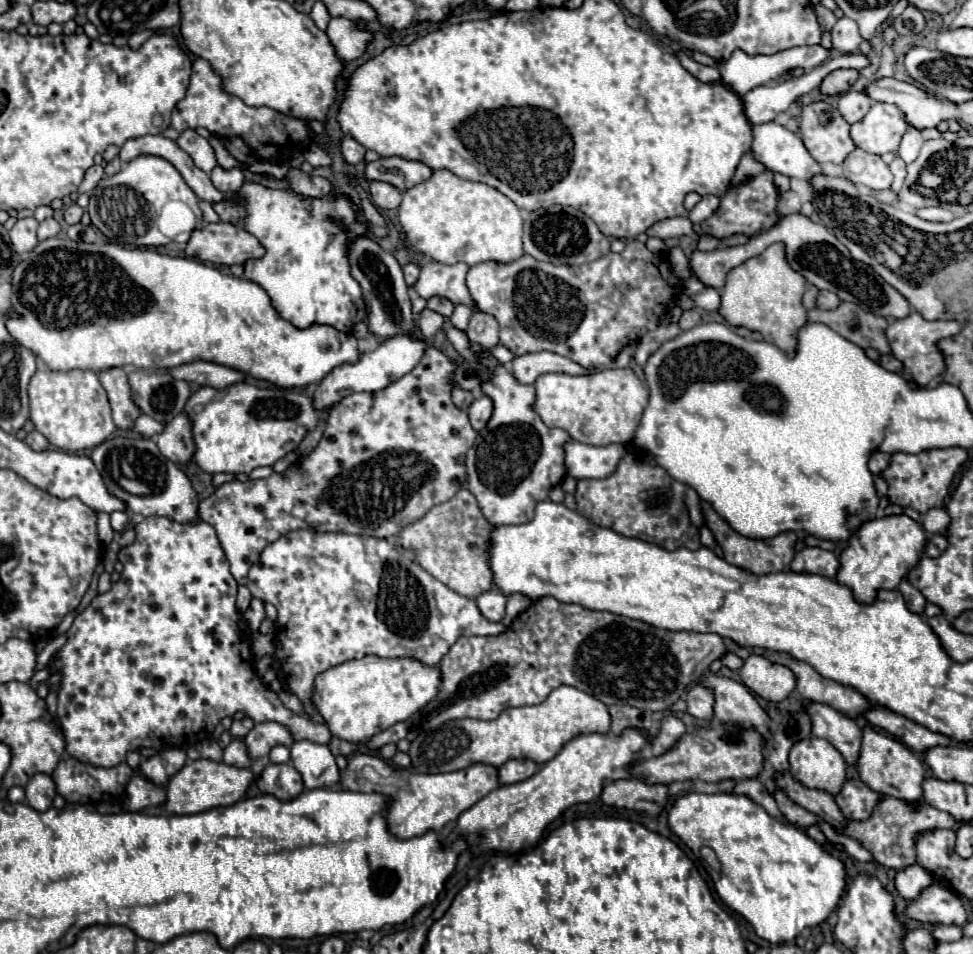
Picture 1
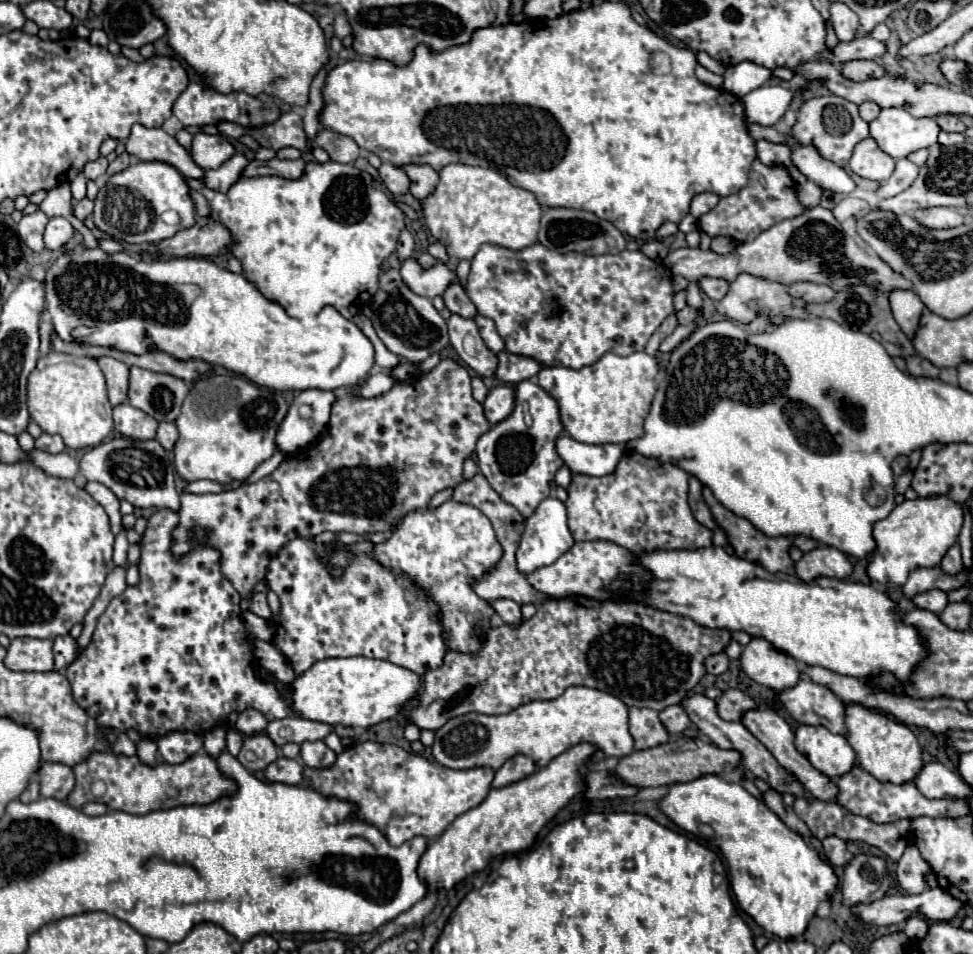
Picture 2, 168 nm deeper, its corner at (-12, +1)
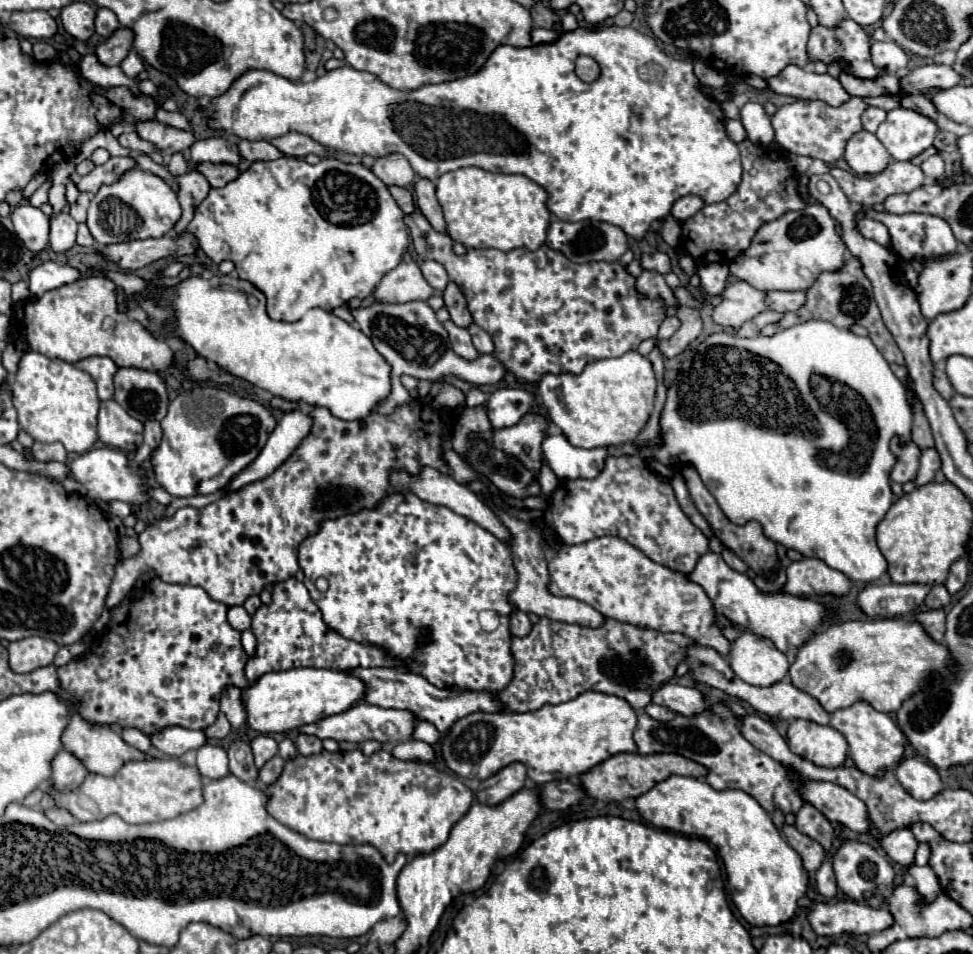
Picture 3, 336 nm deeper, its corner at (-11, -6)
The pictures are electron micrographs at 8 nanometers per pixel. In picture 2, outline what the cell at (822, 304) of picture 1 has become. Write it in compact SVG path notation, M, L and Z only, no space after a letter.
M798 282L788 286L788 292L792 294L792 298L800 298L804 302L826 302L834 296L834 290L828 286L820 286L820 284L812 284L812 282Z

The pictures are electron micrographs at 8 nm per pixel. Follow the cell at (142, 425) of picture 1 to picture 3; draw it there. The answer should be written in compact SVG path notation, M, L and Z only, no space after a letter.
M103 401L99 409L99 439L121 451L137 451L143 443L143 423L135 421L117 401Z

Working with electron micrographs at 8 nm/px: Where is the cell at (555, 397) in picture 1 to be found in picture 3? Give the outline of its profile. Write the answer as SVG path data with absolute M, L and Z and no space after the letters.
M637 351L615 359L589 363L579 375L545 373L539 381L539 395L551 421L575 447L595 449L623 445L637 439L653 411L657 379L651 363Z

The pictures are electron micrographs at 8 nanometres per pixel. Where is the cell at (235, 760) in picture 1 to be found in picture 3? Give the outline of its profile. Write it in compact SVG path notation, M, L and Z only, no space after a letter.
M257 735L251 741L251 749L253 749L255 765L257 765L257 769L261 769L271 757L277 755L277 739L273 739L269 735Z

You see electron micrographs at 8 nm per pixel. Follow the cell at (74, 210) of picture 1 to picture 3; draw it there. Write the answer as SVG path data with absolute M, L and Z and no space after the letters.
M81 193L77 203L71 205L71 217L77 221L77 223L85 223L87 221L87 209L89 209L89 201L91 201L91 195L89 193Z

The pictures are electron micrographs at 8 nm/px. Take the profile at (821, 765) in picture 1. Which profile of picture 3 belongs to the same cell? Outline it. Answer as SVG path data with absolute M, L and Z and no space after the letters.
M797 719L787 731L789 749L819 767L841 767L847 759L847 741L833 727Z

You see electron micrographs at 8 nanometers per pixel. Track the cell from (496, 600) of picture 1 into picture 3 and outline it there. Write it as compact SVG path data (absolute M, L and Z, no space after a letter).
M513 611L513 613L511 613L509 627L511 627L511 633L513 633L515 637L525 637L525 635L531 631L531 621L529 621L527 613L523 613L523 611Z

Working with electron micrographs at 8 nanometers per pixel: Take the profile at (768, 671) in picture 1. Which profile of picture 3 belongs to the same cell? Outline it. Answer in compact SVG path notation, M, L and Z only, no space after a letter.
M741 633L733 643L731 643L731 653L729 653L729 663L731 669L735 671L737 677L741 677L745 683L755 685L755 687L771 687L779 681L783 681L789 673L789 661L787 657L775 649L775 645L769 639L759 639L759 635L753 633Z

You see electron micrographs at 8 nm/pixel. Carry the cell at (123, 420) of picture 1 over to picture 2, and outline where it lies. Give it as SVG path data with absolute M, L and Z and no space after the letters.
M100 356L96 362L106 376L106 390L108 390L110 404L118 406L118 404L126 402L128 366L116 358L110 358L110 356Z

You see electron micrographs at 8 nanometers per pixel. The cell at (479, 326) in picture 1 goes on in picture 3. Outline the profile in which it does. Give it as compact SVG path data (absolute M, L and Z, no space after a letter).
M471 323L469 325L469 333L471 333L471 337L473 337L473 345L477 347L477 351L479 353L493 353L493 341L491 341L491 335L485 331L485 329L481 329L479 325L475 325L475 323Z

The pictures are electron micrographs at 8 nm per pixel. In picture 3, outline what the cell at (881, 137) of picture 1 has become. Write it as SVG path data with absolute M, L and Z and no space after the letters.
M899 107L887 113L875 135L893 161L911 161L933 145L937 125L913 109Z

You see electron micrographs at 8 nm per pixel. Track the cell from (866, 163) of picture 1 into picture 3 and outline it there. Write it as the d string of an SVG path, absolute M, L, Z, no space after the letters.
M859 131L855 137L851 137L845 149L845 161L861 177L883 173L891 163L881 141L867 131Z

